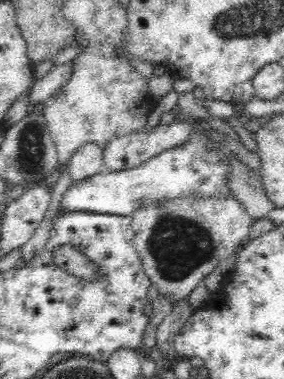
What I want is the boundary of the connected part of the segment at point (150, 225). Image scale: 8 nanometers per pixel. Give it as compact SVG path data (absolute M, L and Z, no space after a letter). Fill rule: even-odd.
M232 194L227 197L214 195L209 199L192 195L175 201L162 201L155 207L139 208L131 217L135 233L133 242L143 272L160 298L169 298L173 306L188 302L196 286L218 271L220 262L239 251L255 223Z

